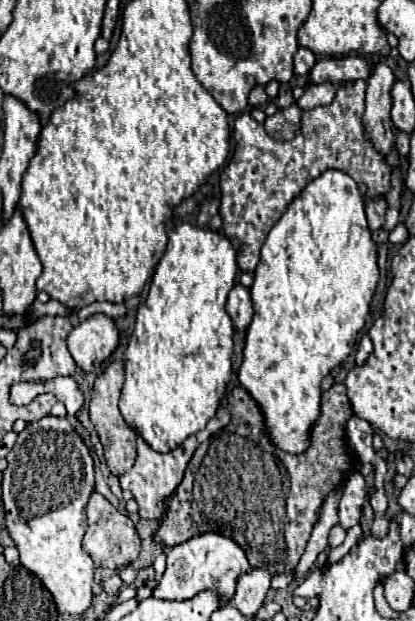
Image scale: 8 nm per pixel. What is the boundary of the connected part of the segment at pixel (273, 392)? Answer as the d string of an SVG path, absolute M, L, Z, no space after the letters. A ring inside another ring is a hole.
M336 169L324 171L318 179L314 179L312 183L306 185L306 189L300 193L300 197L290 203L286 213L272 227L272 231L268 233L268 237L262 245L260 263L256 267L254 285L252 285L252 291L250 291L252 303L254 303L254 317L252 317L252 323L248 325L248 333L246 333L246 339L244 339L244 361L242 361L240 371L238 371L238 381L250 393L250 397L258 403L258 407L262 409L268 439L278 449L282 449L286 453L300 455L310 447L310 429L318 421L318 415L320 415L320 395L322 395L320 383L332 369L336 369L350 355L350 351L352 351L352 347L358 339L358 333L364 329L368 305L372 301L372 295L374 295L374 289L376 289L376 283L378 283L378 263L376 263L376 259L378 259L376 243L372 241L372 233L368 229L368 221L366 221L366 213L364 213L364 201L358 193L358 187L356 187L356 183L350 175L336 171Z

